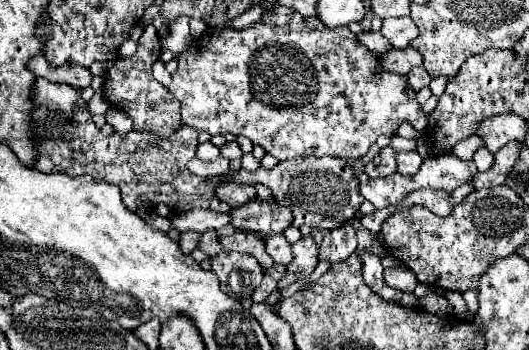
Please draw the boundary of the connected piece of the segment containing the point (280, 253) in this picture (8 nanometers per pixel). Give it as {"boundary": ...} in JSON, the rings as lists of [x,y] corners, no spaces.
{"boundary":[[[284,235],[268,237],[268,239],[266,239],[266,251],[270,253],[270,257],[272,257],[276,263],[288,265],[288,263],[292,261],[292,245],[286,241]]]}

